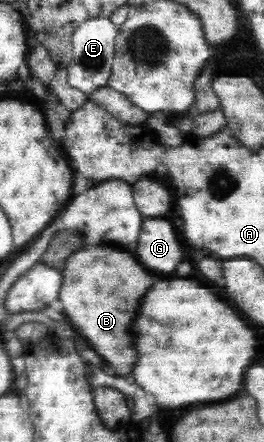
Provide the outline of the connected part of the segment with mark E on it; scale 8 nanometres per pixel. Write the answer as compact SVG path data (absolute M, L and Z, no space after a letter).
M110 17L88 18L76 26L71 35L71 46L73 49L72 63L67 65L67 81L85 94L107 85L108 75L112 62L114 61L115 39L119 26L115 25Z

